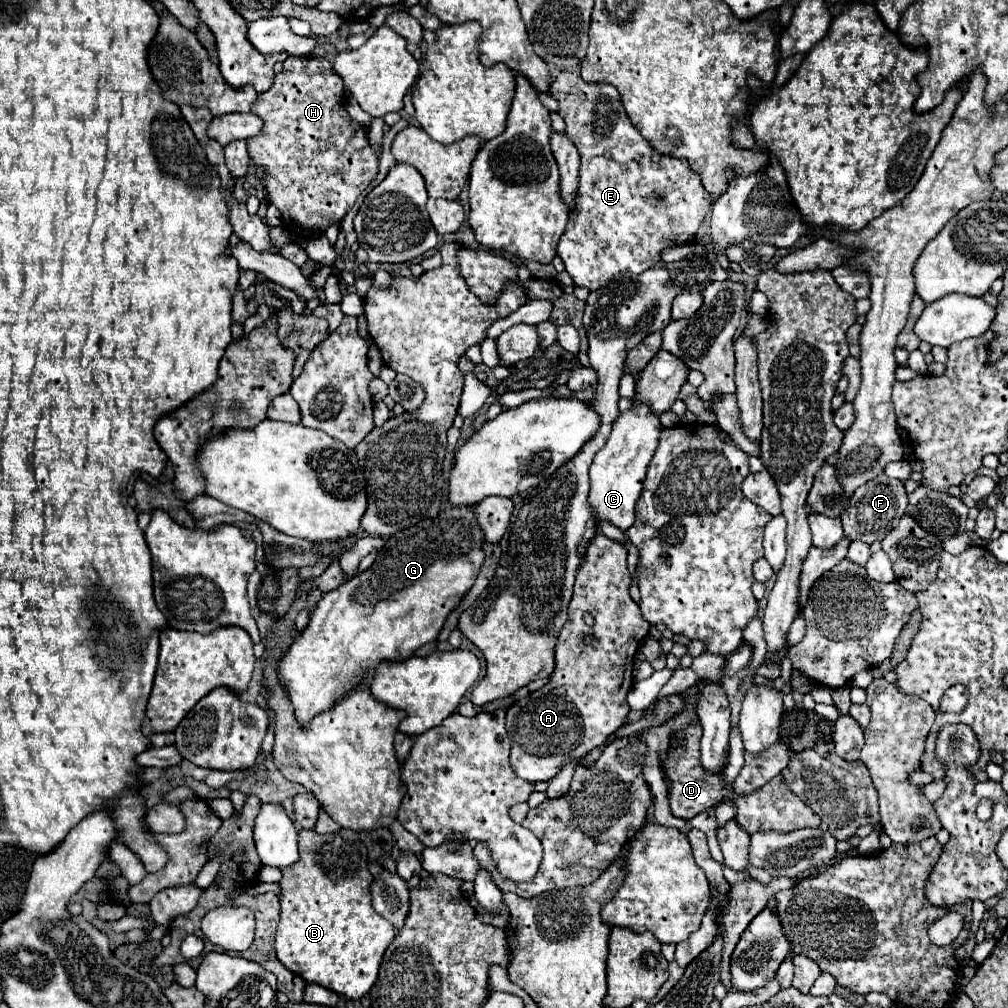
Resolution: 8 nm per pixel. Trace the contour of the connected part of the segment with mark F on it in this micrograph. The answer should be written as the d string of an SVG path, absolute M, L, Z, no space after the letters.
M881 473L879 477L865 483L853 493L849 507L841 515L845 537L849 537L849 541L863 541L869 545L873 541L883 541L887 537L887 527L889 531L893 531L899 519L905 515L905 509L907 509L907 493L905 493L903 481L889 479L887 475Z

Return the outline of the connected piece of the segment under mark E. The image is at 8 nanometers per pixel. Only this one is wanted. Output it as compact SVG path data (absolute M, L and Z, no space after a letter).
M561 71L551 83L551 93L559 101L559 115L567 125L565 133L569 133L581 155L575 209L569 215L567 229L561 235L557 249L565 263L565 271L571 275L575 285L595 291L601 285L607 285L617 273L643 273L657 265L663 249L693 243L713 205L711 195L701 183L701 175L693 171L685 159L661 155L651 149L651 145L631 125L613 85L585 83L579 73Z

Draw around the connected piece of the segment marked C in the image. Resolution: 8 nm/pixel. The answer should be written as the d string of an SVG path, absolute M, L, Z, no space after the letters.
M633 405L623 411L613 423L613 431L605 443L605 447L597 453L591 465L591 491L589 505L593 509L593 517L597 517L597 531L603 523L611 523L621 531L627 531L635 521L635 503L641 495L647 465L655 453L657 441L661 433L659 417L649 413L647 405Z

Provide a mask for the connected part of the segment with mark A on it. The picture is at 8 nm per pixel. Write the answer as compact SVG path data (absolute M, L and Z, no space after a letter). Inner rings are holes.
M599 533L597 537L593 537L593 541L589 543L589 549L585 549L585 557L581 559L581 565L577 569L577 577L575 577L575 587L573 587L573 599L569 603L569 619L567 623L563 625L561 633L559 633L559 639L557 639L557 647L555 647L555 671L551 673L547 685L543 685L541 689L537 691L531 691L527 697L519 699L517 703L513 703L509 709L507 709L507 733L509 733L509 739L511 739L511 765L513 765L513 771L519 779L523 781L549 781L551 777L555 777L563 765L575 761L575 759L583 759L591 749L595 747L601 747L619 727L623 727L623 723L627 721L627 715L629 715L629 705L627 705L627 691L631 689L631 683L633 683L633 659L635 659L635 653L639 649L639 643L643 643L649 635L649 629L651 625L647 621L641 619L641 611L639 611L639 605L631 599L629 595L629 587L631 587L631 573L627 569L627 549L605 537L603 533ZM585 613L591 613L595 617L595 625L593 627L587 627L585 621L583 621L583 615ZM583 635L593 635L593 641L591 643L585 643L583 641Z

